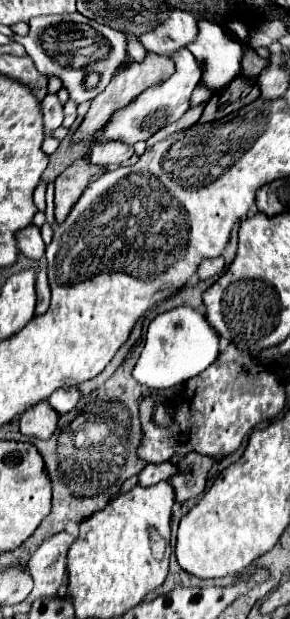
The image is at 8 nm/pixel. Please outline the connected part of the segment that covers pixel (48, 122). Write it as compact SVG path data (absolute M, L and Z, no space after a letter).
M48 93L42 99L42 115L44 115L44 131L46 135L52 135L60 125L62 125L62 103L58 101L58 97L54 93Z

